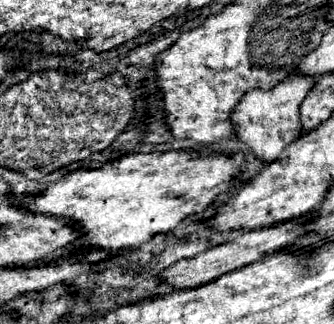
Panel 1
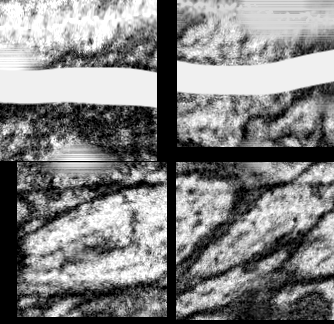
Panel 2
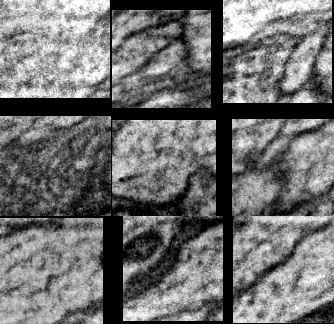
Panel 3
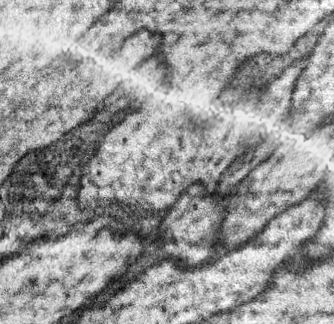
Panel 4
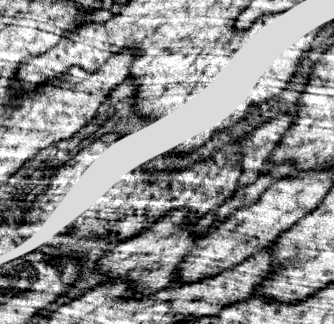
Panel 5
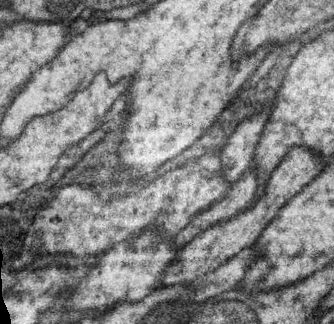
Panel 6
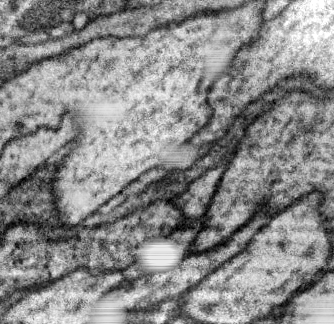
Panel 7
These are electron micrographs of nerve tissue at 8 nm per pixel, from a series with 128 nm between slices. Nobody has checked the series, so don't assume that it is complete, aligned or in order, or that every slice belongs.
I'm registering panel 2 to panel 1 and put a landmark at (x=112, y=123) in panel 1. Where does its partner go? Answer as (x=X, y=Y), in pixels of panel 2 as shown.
(x=134, y=144)

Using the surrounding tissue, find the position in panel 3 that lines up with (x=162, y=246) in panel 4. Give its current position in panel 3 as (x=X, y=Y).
(x=165, y=238)

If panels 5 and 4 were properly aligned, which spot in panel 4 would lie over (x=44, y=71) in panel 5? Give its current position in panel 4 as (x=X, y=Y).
(x=50, y=80)

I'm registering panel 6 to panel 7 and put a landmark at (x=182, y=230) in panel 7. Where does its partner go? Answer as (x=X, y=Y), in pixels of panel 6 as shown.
(x=208, y=212)

